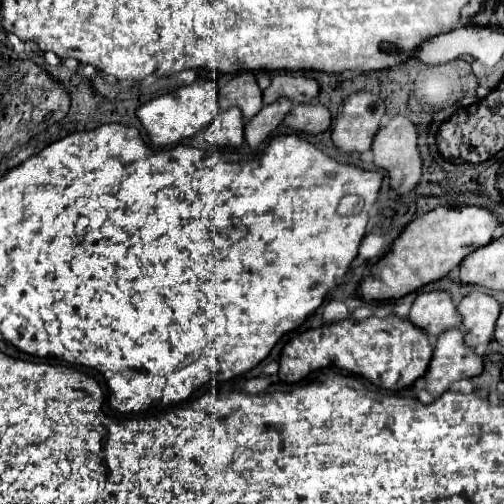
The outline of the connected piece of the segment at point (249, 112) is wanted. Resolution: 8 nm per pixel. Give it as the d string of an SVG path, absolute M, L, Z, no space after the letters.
M251 73L239 75L221 89L217 89L217 101L221 111L229 107L239 107L245 119L251 119L263 107L261 89Z

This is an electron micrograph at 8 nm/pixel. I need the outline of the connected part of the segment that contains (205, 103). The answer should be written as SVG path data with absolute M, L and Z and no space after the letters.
M197 77L197 81L193 85L187 85L187 87L177 89L175 93L151 99L137 109L137 117L141 119L143 127L147 129L151 143L159 145L159 147L175 145L181 139L187 139L191 135L195 135L197 131L205 129L205 125L209 125L209 121L215 115L217 115L215 85L205 77Z

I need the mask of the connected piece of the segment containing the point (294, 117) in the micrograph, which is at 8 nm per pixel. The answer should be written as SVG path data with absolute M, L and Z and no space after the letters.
M295 105L287 113L285 123L305 133L319 133L329 127L331 113L323 105Z

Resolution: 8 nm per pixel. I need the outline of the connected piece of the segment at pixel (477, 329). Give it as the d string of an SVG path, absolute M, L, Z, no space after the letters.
M475 289L461 299L457 311L463 315L465 341L469 343L469 347L483 349L483 345L493 339L495 321L501 313L497 299L481 289Z

